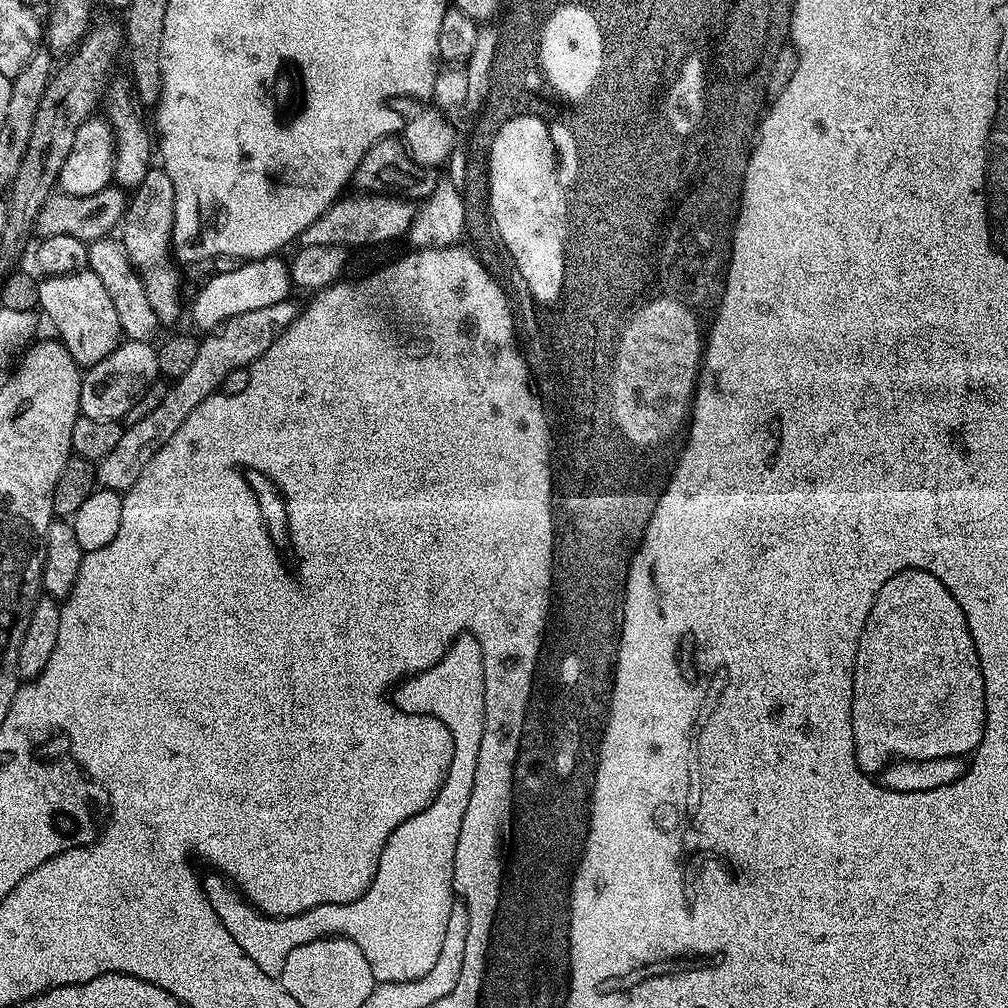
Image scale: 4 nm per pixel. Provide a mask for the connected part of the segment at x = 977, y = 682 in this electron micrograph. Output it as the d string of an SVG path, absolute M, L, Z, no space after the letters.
M912 572L894 578L894 580L882 590L882 594L880 594L880 598L878 598L878 604L876 604L874 608L868 608L866 625L868 625L868 769L863 772L864 777L868 779L868 785L872 787L872 789L880 790L910 790L910 788L928 788L928 786L942 784L942 780L952 778L954 768L958 768L958 764L952 762L952 760L956 760L958 754L962 754L962 752L966 752L970 746L974 746L974 744L978 742L978 738L980 738L980 732L982 732L982 716L984 716L984 712L982 712L982 692L984 692L986 686L988 686L988 676L984 676L984 660L980 660L980 644L976 644L976 632L972 632L972 628L966 628L966 626L964 626L964 620L962 620L962 616L960 616L960 610L956 608L956 604L952 602L952 598L942 590L942 586L940 586L936 580L932 580L932 578L926 576L926 574L912 574Z

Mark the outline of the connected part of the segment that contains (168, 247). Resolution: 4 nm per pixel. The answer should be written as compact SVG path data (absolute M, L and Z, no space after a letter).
M149 167L146 178L131 193L127 201L118 239L124 245L132 269L139 276L146 292L146 302L161 325L172 324L180 316L180 272L172 250L174 222L174 182L163 167Z

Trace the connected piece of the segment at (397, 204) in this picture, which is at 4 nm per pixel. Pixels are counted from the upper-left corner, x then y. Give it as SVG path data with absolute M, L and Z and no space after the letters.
M353 192L354 194L339 197L335 203L324 211L298 237L300 246L306 245L324 245L324 244L340 244L345 246L353 246L352 244L376 244L378 242L386 242L402 235L407 235L410 226L417 213L417 207L413 201L407 200L402 196L381 193Z

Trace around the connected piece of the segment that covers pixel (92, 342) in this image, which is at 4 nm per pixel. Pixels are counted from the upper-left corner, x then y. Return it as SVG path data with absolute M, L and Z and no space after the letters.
M91 270L66 274L65 276L49 276L41 279L36 285L38 290L39 311L48 315L50 323L56 327L55 335L81 366L91 366L102 362L122 342L118 310L114 310L114 302L110 302L110 294L106 294L106 286L102 286L102 278Z

